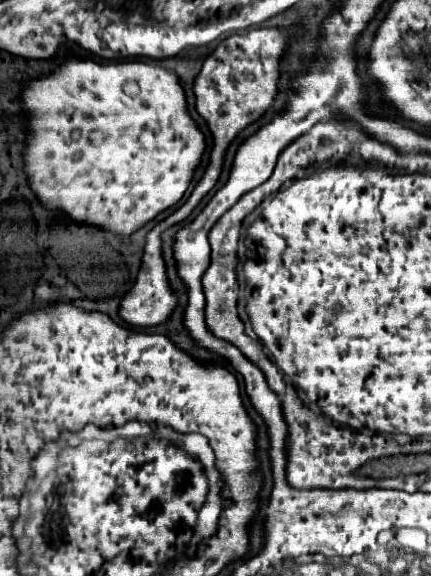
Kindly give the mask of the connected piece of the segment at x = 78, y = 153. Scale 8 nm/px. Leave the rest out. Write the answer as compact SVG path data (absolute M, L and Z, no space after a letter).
M70 57L56 73L30 81L22 93L22 103L24 103L26 113L30 115L30 137L28 137L28 147L24 151L26 173L28 173L30 187L36 193L36 197L40 199L40 203L50 211L60 209L70 221L94 225L100 229L108 229L112 233L130 235L136 229L140 229L144 223L152 221L158 213L162 213L164 209L178 203L182 199L182 195L186 193L190 179L194 175L194 169L200 165L202 153L206 149L204 133L198 129L194 119L188 115L184 89L178 81L178 75L174 71L166 71L160 67L148 67L144 63L130 63L128 67L100 67L98 63L80 61L76 57Z

